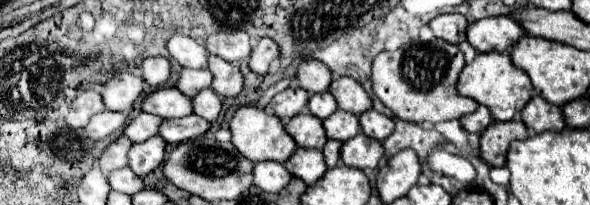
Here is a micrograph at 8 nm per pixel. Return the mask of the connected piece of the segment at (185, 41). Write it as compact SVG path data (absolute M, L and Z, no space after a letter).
M174 34L168 42L166 48L170 56L184 68L204 68L208 52L204 52L204 44L196 42L190 36L184 34Z

